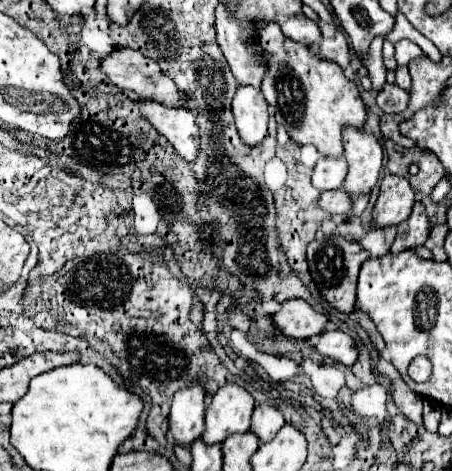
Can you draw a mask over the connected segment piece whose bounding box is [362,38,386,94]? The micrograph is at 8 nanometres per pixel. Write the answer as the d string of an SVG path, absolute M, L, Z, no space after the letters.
M374 38L370 44L368 58L362 62L368 68L368 74L374 86L374 94L378 94L386 84L386 68L382 64L382 44L384 44L384 38Z

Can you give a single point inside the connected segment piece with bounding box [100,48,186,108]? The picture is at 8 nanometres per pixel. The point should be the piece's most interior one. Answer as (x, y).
(129, 70)

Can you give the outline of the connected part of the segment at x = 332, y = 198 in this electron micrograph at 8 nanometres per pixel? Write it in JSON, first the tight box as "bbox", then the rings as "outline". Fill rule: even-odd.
{"bbox":[318,190,352,216],"outline":[[[328,190],[328,192],[322,192],[320,198],[318,198],[318,208],[322,208],[326,214],[334,216],[334,214],[344,214],[348,212],[352,206],[352,200],[350,196],[344,192],[344,190]]]}

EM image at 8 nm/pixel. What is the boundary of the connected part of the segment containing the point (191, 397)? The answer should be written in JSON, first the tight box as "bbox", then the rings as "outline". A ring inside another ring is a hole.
{"bbox":[168,382,204,446],"outline":[[[196,382],[172,398],[168,430],[180,446],[190,446],[204,432],[204,388]]]}

